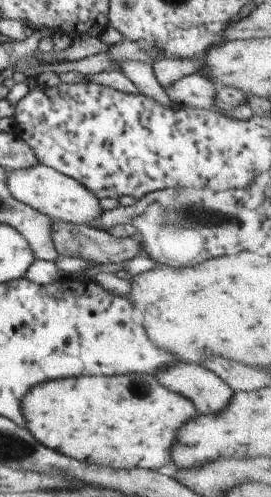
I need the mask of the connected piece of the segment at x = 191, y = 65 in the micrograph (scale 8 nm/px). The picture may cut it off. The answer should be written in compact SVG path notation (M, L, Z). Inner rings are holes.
M203 55L198 59L166 58L159 57L152 65L156 81L167 88L184 76L199 73L203 65Z

